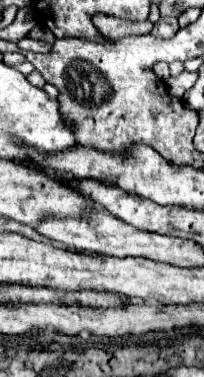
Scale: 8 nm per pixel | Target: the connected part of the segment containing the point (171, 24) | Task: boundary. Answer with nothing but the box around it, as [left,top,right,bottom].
[152,18,178,38]

